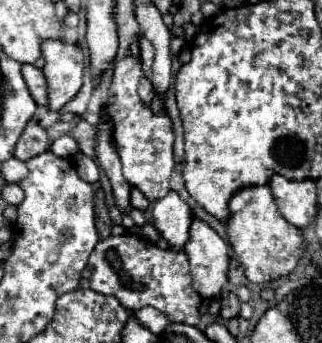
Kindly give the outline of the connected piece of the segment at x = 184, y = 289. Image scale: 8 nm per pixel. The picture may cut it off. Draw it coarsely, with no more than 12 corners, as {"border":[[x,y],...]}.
{"border":[[135,234],[89,256],[91,290],[199,324],[185,252]]}

